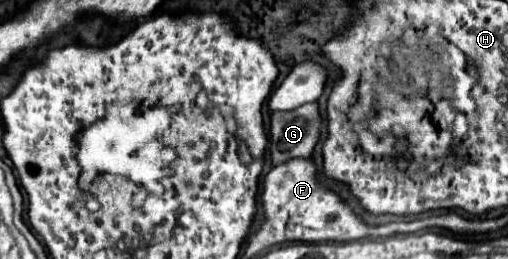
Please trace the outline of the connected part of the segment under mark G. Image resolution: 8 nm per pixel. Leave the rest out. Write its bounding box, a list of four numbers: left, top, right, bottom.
[268,103,322,163]

